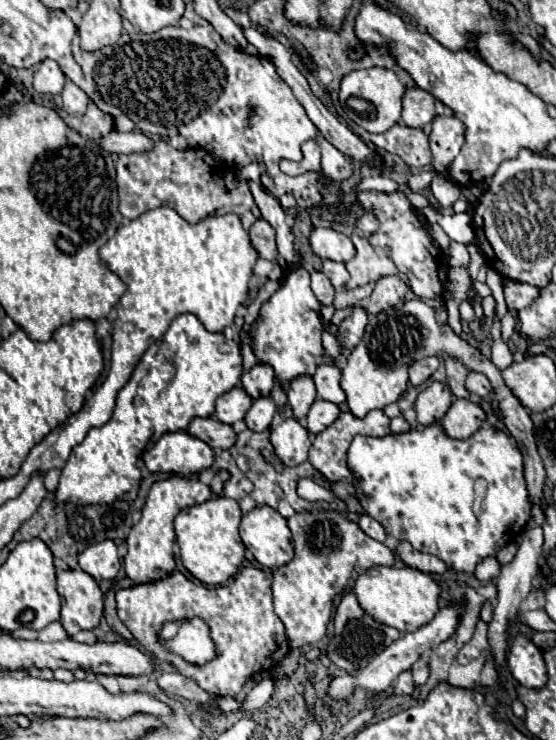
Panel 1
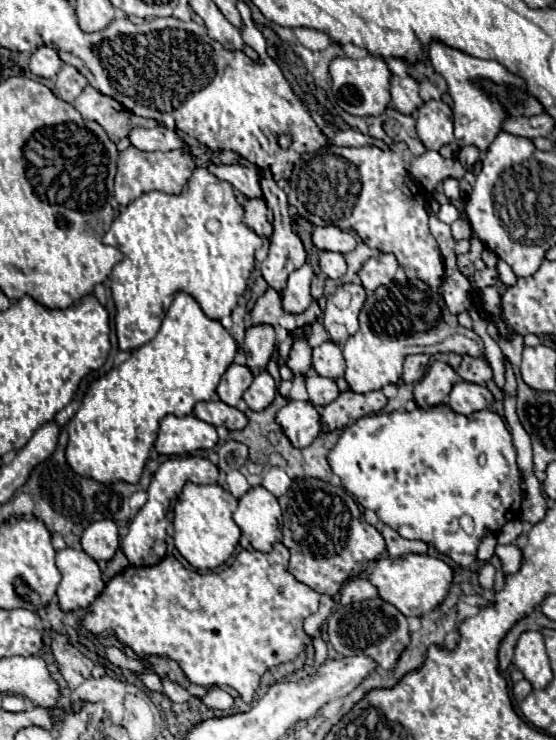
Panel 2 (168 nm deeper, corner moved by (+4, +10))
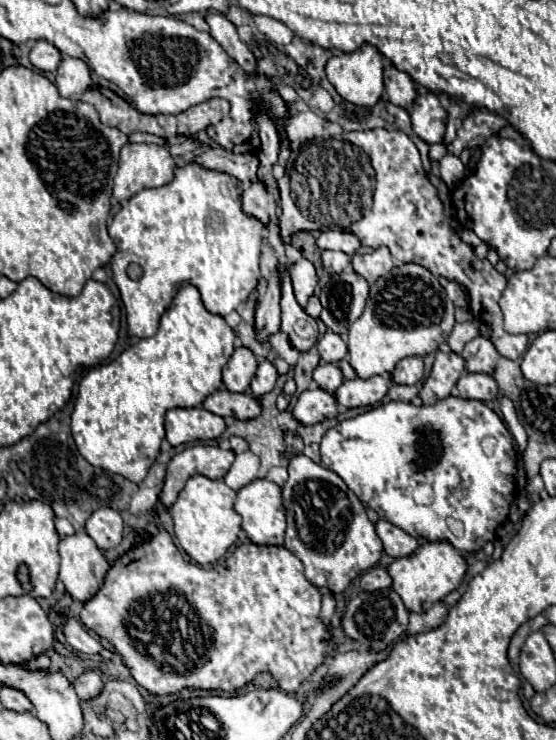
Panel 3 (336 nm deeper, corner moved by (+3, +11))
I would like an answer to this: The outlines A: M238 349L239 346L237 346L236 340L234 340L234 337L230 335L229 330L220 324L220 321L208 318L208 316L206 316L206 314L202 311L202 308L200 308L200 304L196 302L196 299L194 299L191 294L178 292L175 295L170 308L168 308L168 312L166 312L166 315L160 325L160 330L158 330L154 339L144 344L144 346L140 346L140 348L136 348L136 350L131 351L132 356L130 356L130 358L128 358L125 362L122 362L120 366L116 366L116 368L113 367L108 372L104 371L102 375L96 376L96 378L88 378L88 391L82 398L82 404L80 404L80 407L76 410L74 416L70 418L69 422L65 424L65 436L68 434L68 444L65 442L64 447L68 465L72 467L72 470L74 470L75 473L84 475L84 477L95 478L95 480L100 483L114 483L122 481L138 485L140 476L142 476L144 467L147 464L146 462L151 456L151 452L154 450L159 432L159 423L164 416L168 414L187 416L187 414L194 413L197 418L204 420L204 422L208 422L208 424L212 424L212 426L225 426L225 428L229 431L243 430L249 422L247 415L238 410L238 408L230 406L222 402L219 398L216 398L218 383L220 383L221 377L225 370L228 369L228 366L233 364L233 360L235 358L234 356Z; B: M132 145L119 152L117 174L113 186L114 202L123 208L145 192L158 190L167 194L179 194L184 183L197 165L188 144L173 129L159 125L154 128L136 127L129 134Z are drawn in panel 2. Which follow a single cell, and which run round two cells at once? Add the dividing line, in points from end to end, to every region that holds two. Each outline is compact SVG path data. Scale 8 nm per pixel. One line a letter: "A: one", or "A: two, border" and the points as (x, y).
A: two, border (215, 398), (198, 401), (193, 406), (193, 412)
B: two, border (132, 145), (147, 151), (182, 149), (189, 153)

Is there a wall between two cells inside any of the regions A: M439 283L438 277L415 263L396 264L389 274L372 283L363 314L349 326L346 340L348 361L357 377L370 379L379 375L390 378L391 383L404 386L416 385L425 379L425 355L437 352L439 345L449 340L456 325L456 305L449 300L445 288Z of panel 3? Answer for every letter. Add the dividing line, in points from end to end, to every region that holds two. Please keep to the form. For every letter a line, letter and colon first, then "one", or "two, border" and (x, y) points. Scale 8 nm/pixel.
A: two, border (423, 358), (415, 355), (404, 356), (394, 366), (390, 378)

